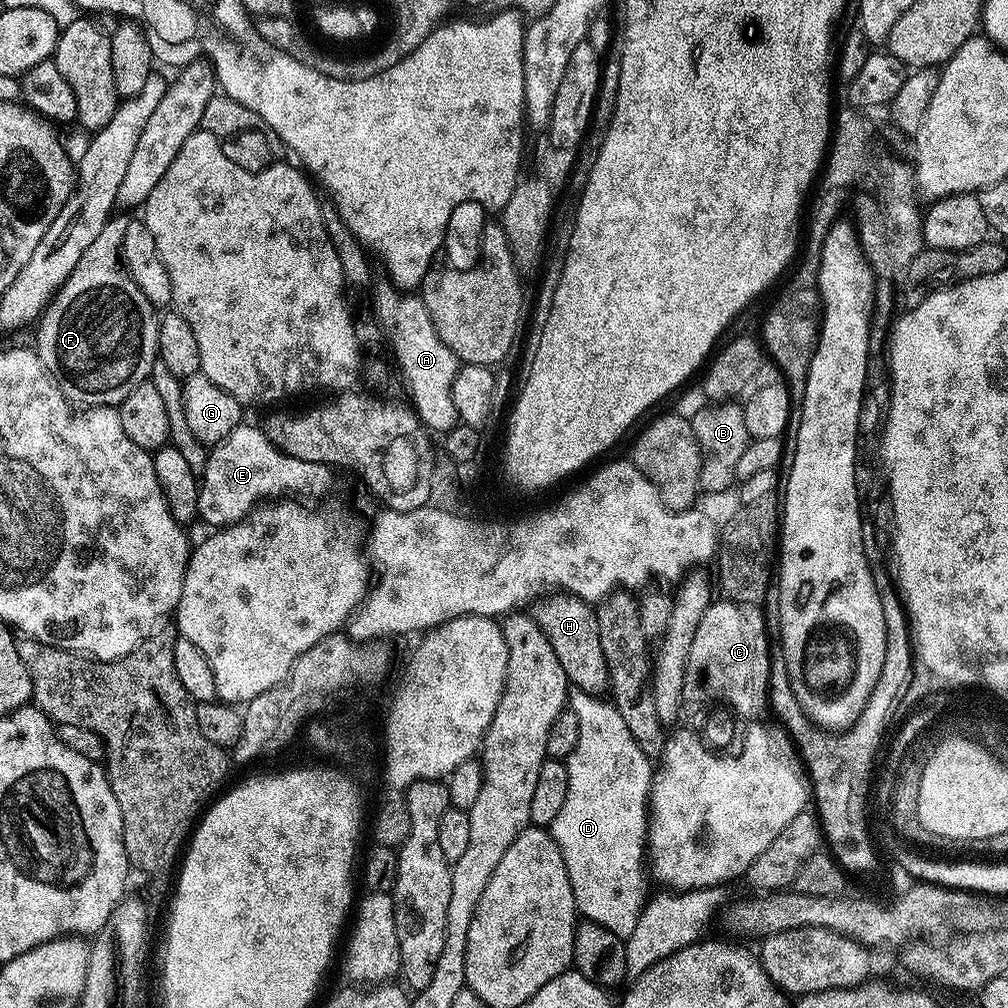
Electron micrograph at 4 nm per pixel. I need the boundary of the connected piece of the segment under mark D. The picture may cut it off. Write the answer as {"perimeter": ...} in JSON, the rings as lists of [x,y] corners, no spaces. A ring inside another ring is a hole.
{"perimeter":[[[573,691],[570,696],[570,710],[578,718],[578,742],[574,750],[566,761],[568,765],[568,785],[566,786],[566,802],[562,802],[562,810],[558,810],[558,818],[550,825],[550,831],[554,842],[560,848],[562,858],[566,862],[566,874],[570,874],[570,886],[574,894],[576,911],[581,917],[587,920],[593,920],[598,926],[610,930],[610,934],[627,938],[634,934],[634,926],[638,926],[638,918],[642,914],[646,901],[649,899],[650,891],[644,885],[644,876],[646,880],[646,852],[644,856],[644,835],[650,832],[650,805],[648,802],[648,791],[652,787],[652,774],[654,771],[653,761],[634,742],[634,734],[630,734],[622,714],[618,714],[616,705],[611,699],[601,698],[599,695],[591,692]]]}

